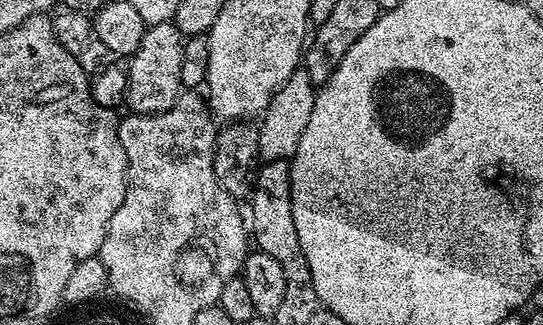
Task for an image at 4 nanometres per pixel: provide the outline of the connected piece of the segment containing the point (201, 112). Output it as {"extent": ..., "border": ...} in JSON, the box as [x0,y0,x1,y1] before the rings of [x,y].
{"extent":[98,89,250,301],"border":[[[184,89],[181,90],[178,101],[174,101],[174,105],[166,109],[166,113],[157,115],[128,113],[125,116],[125,119],[123,116],[119,120],[119,124],[122,149],[128,162],[128,188],[122,205],[118,205],[118,213],[110,217],[108,232],[116,237],[104,238],[98,256],[102,265],[106,265],[109,281],[113,286],[111,294],[118,295],[121,300],[132,301],[132,297],[136,297],[138,293],[134,281],[140,281],[140,277],[146,279],[150,277],[154,281],[154,275],[160,275],[162,279],[162,271],[166,269],[166,263],[170,265],[172,257],[176,283],[182,287],[182,291],[188,293],[188,296],[204,293],[202,289],[208,283],[212,283],[216,257],[202,257],[204,253],[218,255],[220,265],[216,267],[218,269],[216,273],[220,275],[221,285],[226,285],[226,281],[237,278],[250,250],[250,231],[246,226],[245,216],[244,219],[240,216],[241,204],[232,198],[215,176],[213,159],[218,123],[205,96],[199,90]]]}

